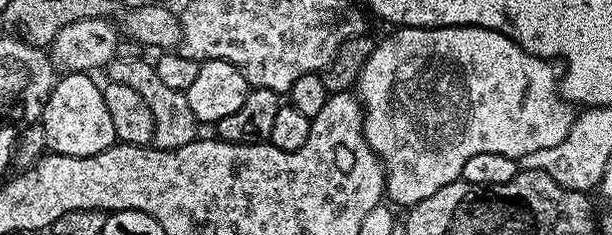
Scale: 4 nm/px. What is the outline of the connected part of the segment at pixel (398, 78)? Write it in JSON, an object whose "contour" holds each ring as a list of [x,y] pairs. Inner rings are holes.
{"contour":[[[459,25],[458,27],[438,27],[437,29],[405,29],[403,27],[392,31],[389,37],[377,40],[372,46],[370,59],[362,67],[360,77],[357,79],[354,92],[360,99],[360,107],[364,110],[364,138],[366,143],[380,157],[384,164],[384,192],[387,200],[393,206],[404,205],[411,207],[422,203],[422,199],[430,199],[434,191],[442,191],[452,181],[461,180],[460,172],[466,167],[466,162],[473,155],[506,155],[519,159],[532,151],[545,150],[557,146],[566,138],[574,122],[574,109],[569,101],[560,93],[560,78],[551,60],[536,57],[527,53],[520,45],[516,45],[506,35],[493,29],[483,29],[473,25]]]}

